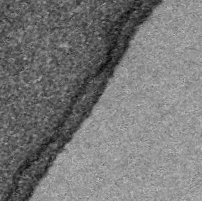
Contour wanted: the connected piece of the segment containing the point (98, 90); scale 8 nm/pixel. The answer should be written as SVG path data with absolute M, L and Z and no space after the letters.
M110 40L110 53L107 61L82 85L59 125L56 136L61 139L68 139L71 136L103 92L107 78L117 59L117 53L114 53L114 41Z

